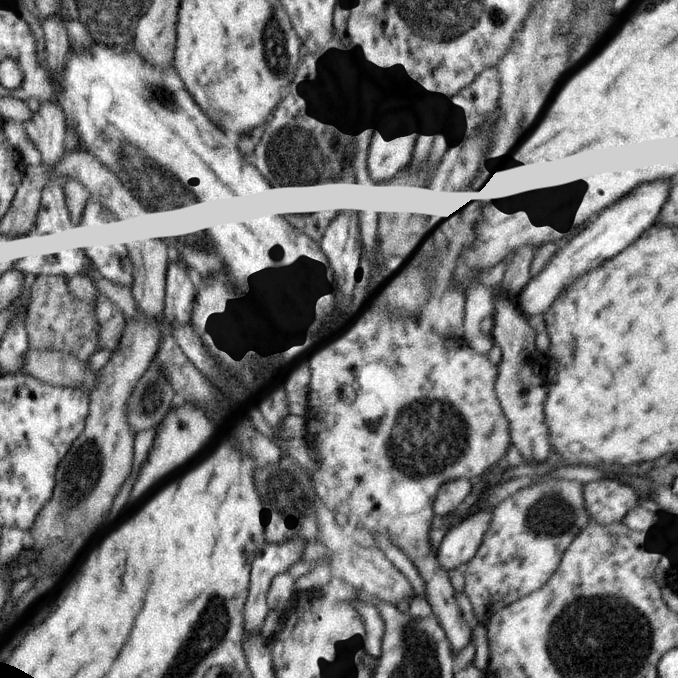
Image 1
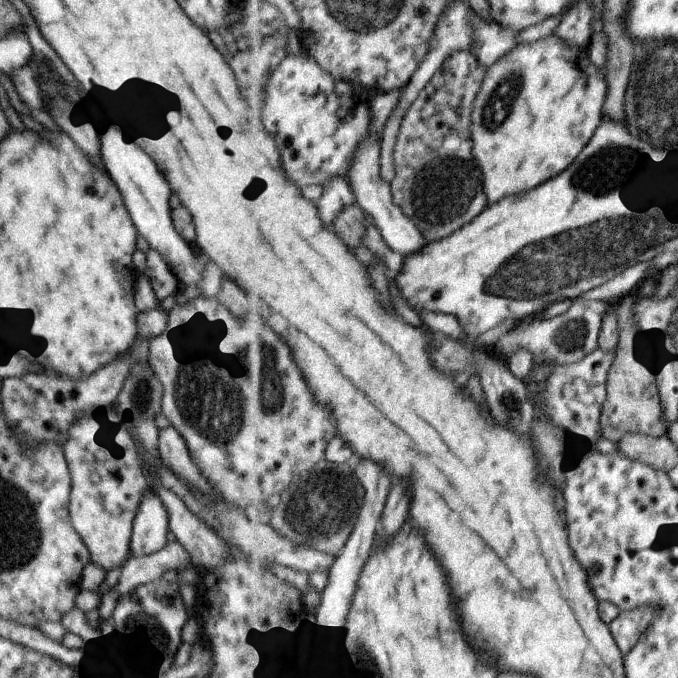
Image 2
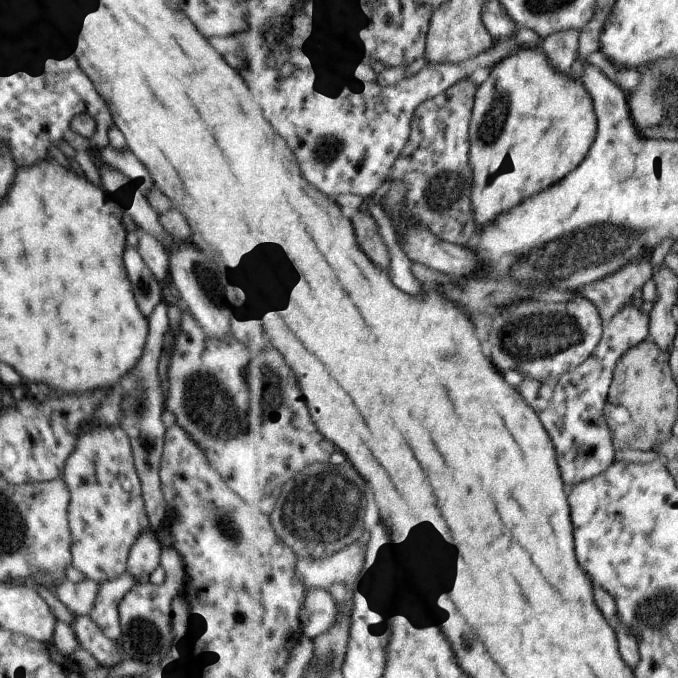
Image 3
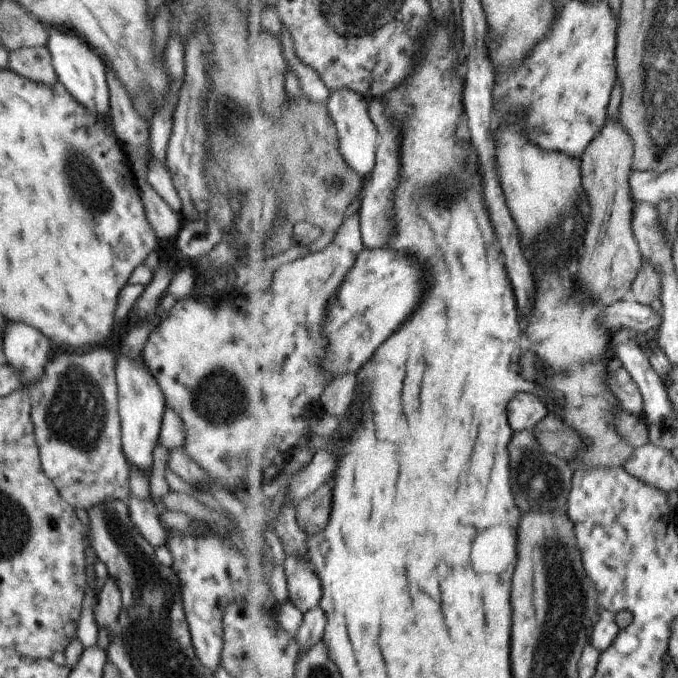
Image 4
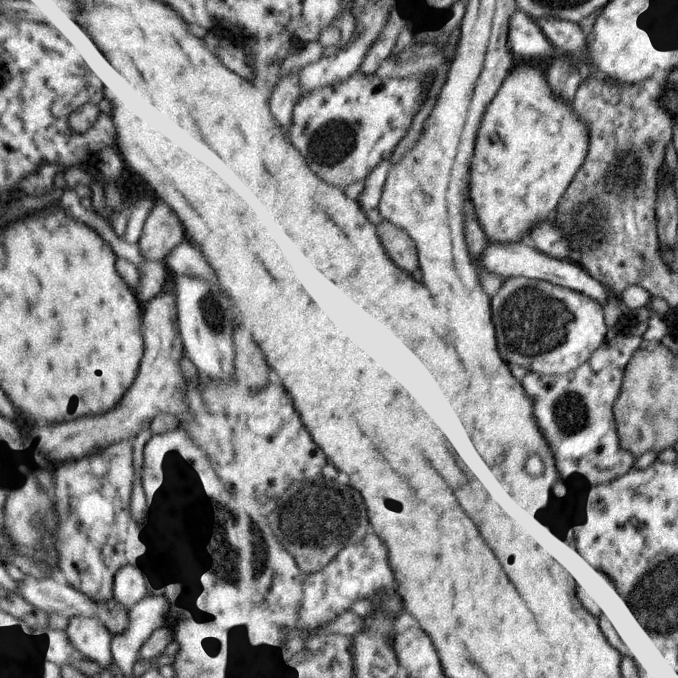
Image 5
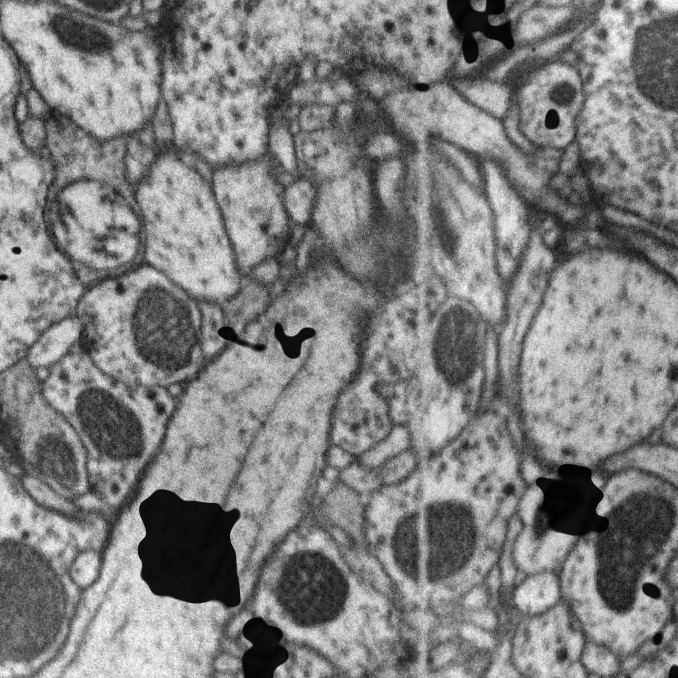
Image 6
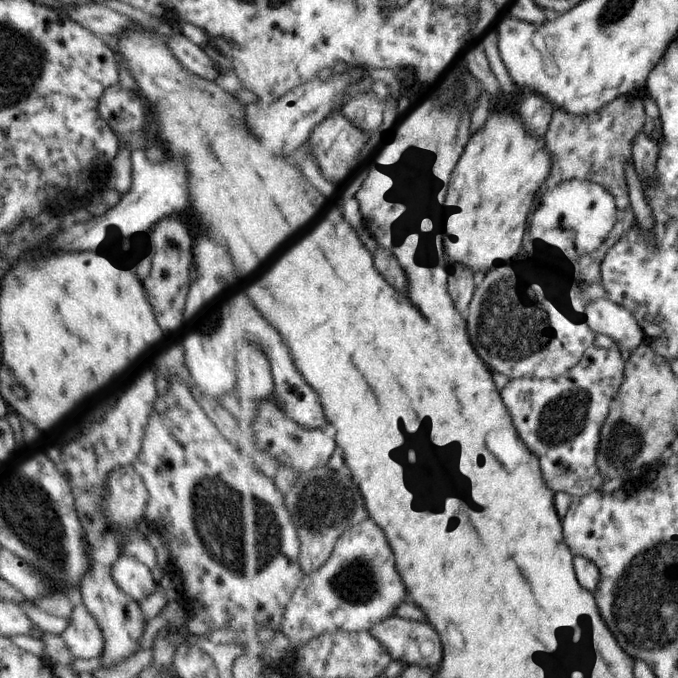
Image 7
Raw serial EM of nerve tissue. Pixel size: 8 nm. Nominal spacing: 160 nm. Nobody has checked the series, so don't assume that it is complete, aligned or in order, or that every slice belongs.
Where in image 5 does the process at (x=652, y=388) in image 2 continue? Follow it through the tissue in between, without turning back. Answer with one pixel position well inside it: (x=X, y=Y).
(x=653, y=411)

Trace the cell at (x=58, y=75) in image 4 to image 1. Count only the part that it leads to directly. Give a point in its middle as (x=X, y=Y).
(x=615, y=231)

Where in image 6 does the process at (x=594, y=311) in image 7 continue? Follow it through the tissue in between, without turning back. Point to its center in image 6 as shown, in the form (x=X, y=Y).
(x=54, y=343)

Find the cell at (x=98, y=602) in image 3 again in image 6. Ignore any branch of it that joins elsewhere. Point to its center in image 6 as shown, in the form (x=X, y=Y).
(x=599, y=659)

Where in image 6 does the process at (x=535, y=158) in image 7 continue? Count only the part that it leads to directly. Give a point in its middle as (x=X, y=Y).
(x=184, y=234)

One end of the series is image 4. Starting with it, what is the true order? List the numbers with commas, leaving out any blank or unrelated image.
4, 1, 2, 3, 5, 7, 6

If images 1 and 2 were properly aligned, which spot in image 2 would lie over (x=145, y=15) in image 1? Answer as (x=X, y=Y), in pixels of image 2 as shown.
(x=629, y=115)

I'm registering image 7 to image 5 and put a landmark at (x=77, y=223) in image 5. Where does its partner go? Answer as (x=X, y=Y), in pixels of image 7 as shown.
(x=94, y=226)

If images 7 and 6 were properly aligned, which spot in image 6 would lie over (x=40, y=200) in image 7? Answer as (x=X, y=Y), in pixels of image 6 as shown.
(x=644, y=192)

